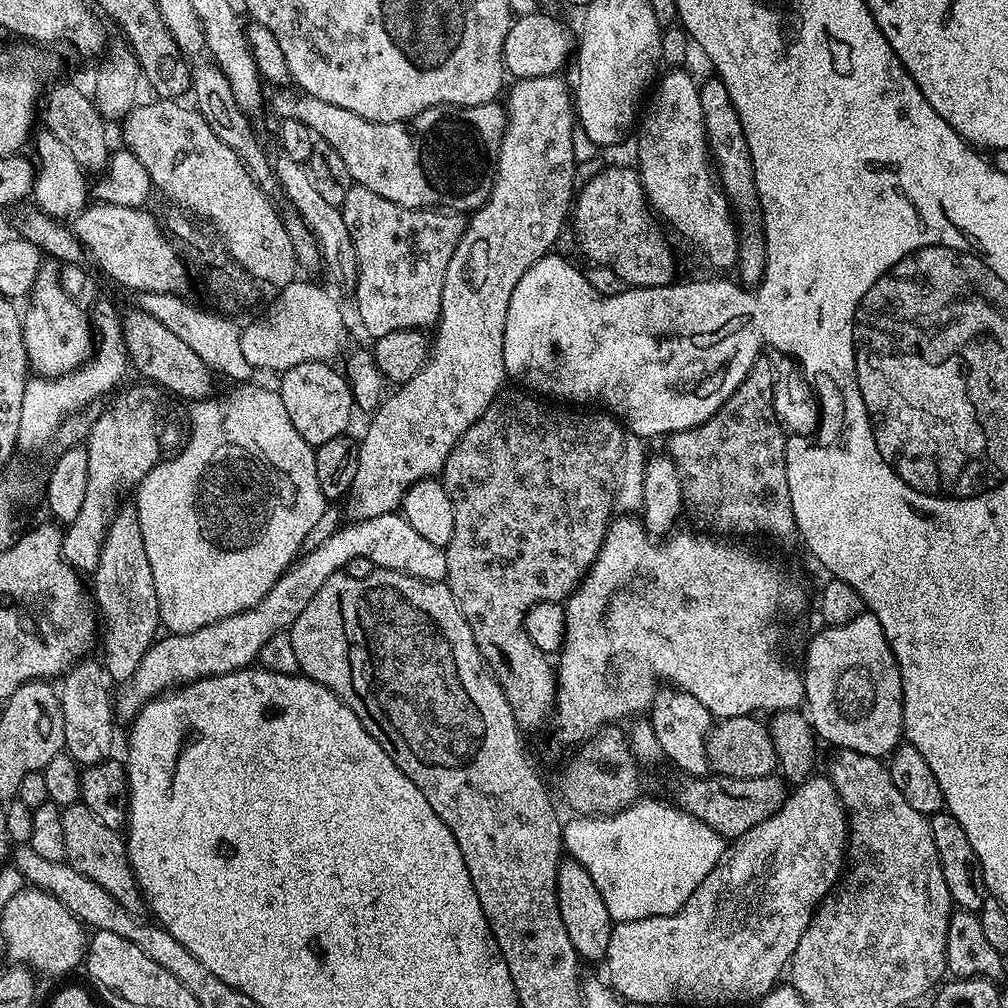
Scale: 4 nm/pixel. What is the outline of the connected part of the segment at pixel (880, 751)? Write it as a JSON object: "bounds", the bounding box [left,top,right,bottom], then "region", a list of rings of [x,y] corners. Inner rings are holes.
{"bounds":[802,614,904,758],"region":[[[865,614],[845,624],[824,626],[821,629],[821,632],[808,644],[808,653],[804,656],[804,668],[802,667],[802,675],[804,677],[804,704],[806,705],[806,715],[808,721],[812,724],[813,732],[816,733],[821,741],[829,740],[834,746],[833,749],[839,750],[845,748],[846,750],[854,750],[858,754],[870,754],[871,756],[881,758],[887,757],[896,751],[904,734],[904,719],[902,718],[904,699],[902,698],[902,678],[898,670],[898,662],[890,650],[886,634],[882,630],[882,622],[878,622],[876,616]]]}

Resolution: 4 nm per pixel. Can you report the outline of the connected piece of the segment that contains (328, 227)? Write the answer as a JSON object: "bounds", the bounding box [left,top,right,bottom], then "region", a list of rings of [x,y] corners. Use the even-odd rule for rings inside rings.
{"bounds":[274,154,358,294],"region":[[[283,154],[277,155],[274,160],[274,178],[275,181],[284,187],[284,194],[292,203],[291,208],[297,215],[300,215],[306,222],[309,230],[314,234],[316,245],[320,250],[320,259],[323,267],[328,267],[328,272],[334,279],[340,280],[342,287],[348,291],[348,294],[355,293],[356,279],[358,278],[358,254],[354,250],[354,238],[350,238],[350,230],[346,230],[346,218],[340,208],[330,206],[330,202],[326,202],[326,198],[322,198],[322,193],[314,187],[314,178],[310,178],[307,163],[299,164],[294,162],[294,158]]]}

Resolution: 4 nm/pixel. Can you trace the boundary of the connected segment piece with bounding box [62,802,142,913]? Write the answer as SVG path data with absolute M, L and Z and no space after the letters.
M79 802L69 804L62 811L62 834L66 841L66 854L64 860L71 868L78 870L90 882L98 882L106 894L118 898L126 910L139 913L142 908L142 897L140 887L136 881L136 875L132 872L132 867L128 861L128 845L125 837L120 832L110 830L90 810L86 805Z

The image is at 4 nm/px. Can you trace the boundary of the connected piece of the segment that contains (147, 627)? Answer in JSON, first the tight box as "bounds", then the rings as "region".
{"bounds":[90,503,162,682],"region":[[[121,503],[112,516],[102,542],[98,566],[90,576],[90,592],[102,621],[102,632],[104,628],[102,663],[107,679],[123,682],[138,670],[146,650],[156,643],[162,628],[158,594],[154,590],[154,570],[150,570],[150,558],[146,558],[135,503]]]}

